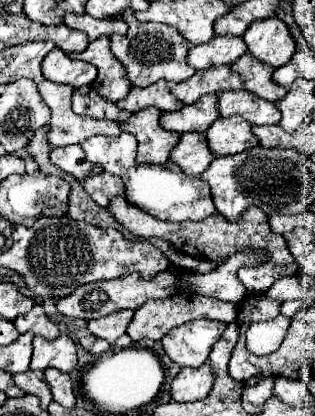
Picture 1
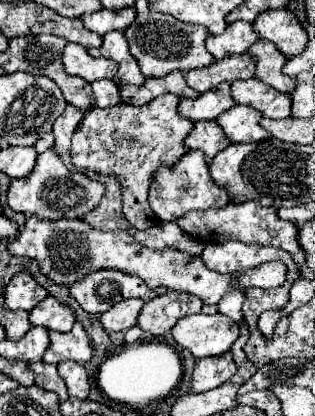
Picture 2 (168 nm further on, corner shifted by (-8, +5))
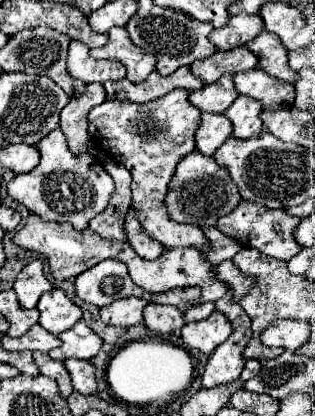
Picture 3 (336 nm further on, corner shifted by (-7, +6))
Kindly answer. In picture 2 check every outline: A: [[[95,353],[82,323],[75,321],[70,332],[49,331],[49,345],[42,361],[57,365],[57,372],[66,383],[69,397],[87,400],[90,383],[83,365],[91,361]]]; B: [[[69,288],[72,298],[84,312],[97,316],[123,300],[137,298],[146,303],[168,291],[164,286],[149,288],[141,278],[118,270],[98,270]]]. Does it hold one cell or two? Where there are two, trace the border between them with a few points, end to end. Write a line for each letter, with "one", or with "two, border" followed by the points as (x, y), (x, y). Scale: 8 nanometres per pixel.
A: two, border (83, 364), (72, 359), (64, 359), (57, 365)
B: one

